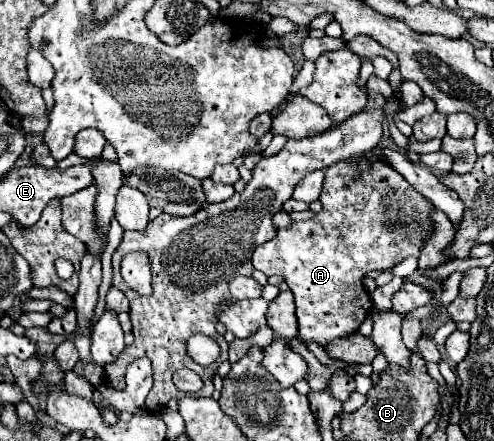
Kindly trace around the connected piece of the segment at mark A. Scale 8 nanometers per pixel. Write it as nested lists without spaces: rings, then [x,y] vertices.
[[[344,161],[328,167],[320,195],[322,211],[316,213],[308,221],[294,221],[286,229],[278,229],[274,241],[266,241],[266,245],[256,247],[252,253],[254,269],[262,271],[264,275],[282,275],[288,283],[290,291],[296,299],[296,317],[298,317],[298,331],[300,339],[316,341],[320,347],[326,347],[338,337],[350,337],[358,331],[360,323],[372,311],[372,301],[368,291],[364,289],[362,281],[372,269],[390,269],[408,255],[418,257],[422,249],[422,237],[426,237],[426,229],[430,229],[430,207],[432,203],[426,201],[412,185],[406,185],[404,177],[398,177],[386,165],[378,165],[370,177],[354,179],[354,169],[344,165]]]

